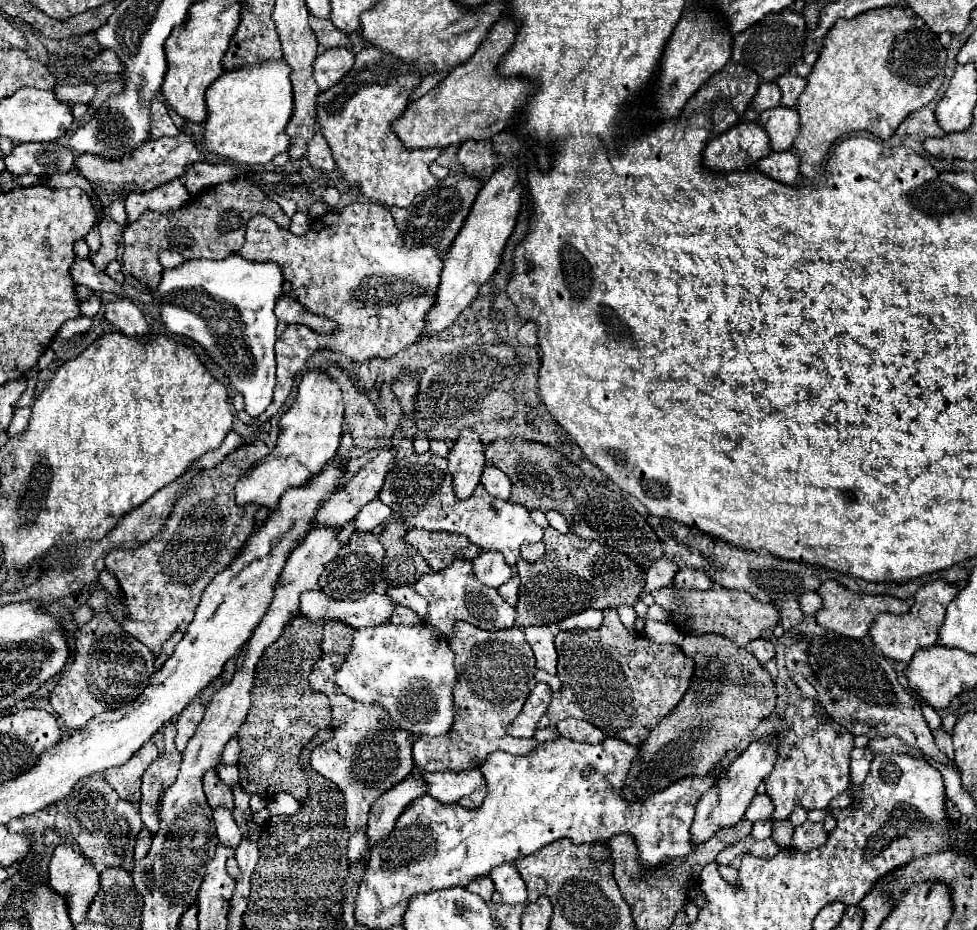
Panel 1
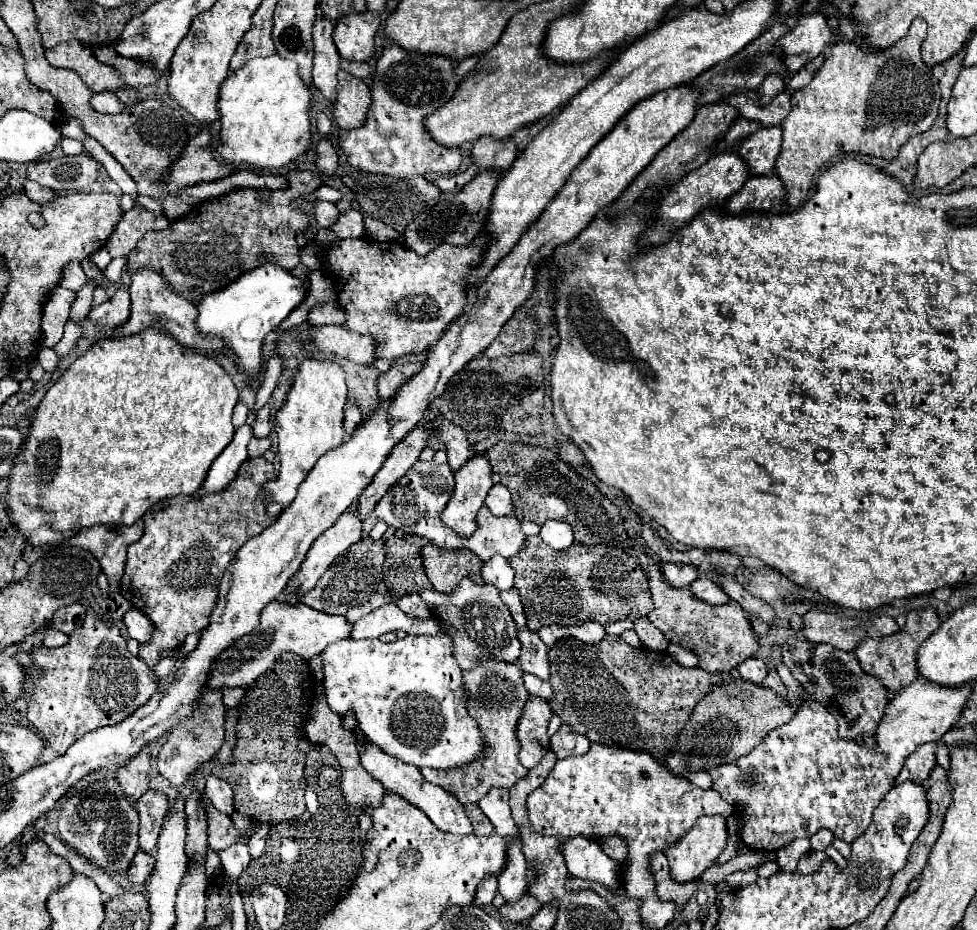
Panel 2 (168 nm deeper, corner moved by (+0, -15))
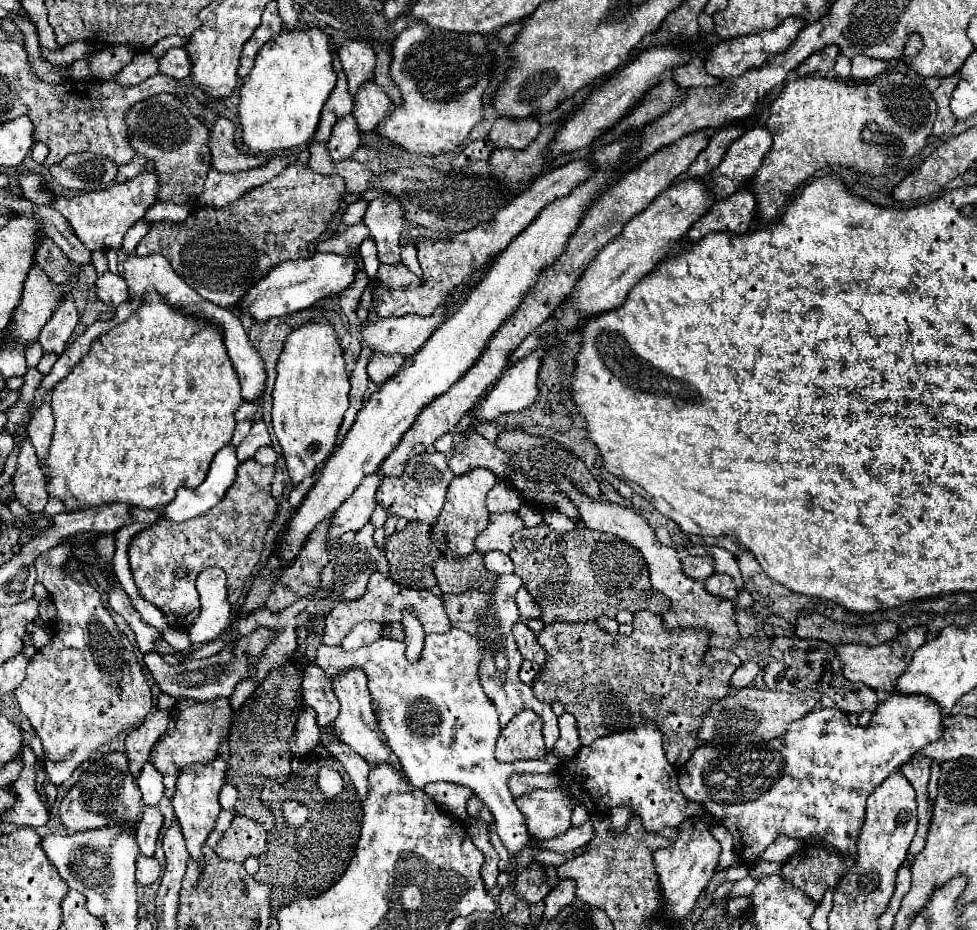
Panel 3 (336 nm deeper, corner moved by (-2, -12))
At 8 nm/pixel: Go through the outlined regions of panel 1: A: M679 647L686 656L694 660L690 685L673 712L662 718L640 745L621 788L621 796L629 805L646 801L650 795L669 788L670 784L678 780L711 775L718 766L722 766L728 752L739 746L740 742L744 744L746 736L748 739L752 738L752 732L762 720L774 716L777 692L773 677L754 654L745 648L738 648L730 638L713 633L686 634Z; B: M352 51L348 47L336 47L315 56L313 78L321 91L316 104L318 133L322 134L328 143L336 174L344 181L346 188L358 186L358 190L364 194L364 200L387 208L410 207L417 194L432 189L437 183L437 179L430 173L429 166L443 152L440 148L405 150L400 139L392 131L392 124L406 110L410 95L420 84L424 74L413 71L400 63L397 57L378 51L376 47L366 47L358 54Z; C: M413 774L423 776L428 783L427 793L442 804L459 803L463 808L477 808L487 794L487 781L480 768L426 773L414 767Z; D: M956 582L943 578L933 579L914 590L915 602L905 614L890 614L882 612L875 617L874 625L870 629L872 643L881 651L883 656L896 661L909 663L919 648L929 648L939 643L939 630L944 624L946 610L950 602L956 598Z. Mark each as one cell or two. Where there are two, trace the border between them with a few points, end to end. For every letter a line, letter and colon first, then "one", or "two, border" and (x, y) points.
A: one
B: two, border (355, 54), (354, 61), (349, 70), (331, 86), (321, 91)
C: two, border (486, 787), (473, 791), (464, 796), (459, 802)
D: one

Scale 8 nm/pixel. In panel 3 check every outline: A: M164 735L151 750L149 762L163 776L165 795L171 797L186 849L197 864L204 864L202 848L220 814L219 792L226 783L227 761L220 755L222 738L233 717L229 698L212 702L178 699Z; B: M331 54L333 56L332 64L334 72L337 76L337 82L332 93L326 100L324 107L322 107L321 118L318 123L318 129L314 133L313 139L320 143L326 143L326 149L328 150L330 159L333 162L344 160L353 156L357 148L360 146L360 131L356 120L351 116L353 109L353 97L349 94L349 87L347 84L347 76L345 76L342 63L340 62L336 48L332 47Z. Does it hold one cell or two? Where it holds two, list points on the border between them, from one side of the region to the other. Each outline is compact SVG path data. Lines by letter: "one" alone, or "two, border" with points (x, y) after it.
A: two, border (220, 757), (218, 756), (208, 762), (187, 765), (177, 777), (172, 797)
B: two, border (350, 114), (344, 115), (331, 128), (329, 137), (324, 142)

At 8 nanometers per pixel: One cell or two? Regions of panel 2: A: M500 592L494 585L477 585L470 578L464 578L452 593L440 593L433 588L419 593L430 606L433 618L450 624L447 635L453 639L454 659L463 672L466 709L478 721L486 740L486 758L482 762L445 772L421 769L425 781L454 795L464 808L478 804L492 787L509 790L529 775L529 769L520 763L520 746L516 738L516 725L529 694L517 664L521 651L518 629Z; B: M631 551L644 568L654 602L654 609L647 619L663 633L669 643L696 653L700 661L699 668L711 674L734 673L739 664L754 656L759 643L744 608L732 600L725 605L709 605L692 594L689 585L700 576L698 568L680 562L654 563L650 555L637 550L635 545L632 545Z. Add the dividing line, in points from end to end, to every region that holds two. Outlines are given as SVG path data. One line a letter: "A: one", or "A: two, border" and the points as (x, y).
A: two, border (516, 664), (505, 661), (479, 661), (471, 669), (463, 672)
B: two, border (661, 563), (660, 567), (663, 576), (671, 585), (677, 587), (688, 586)

